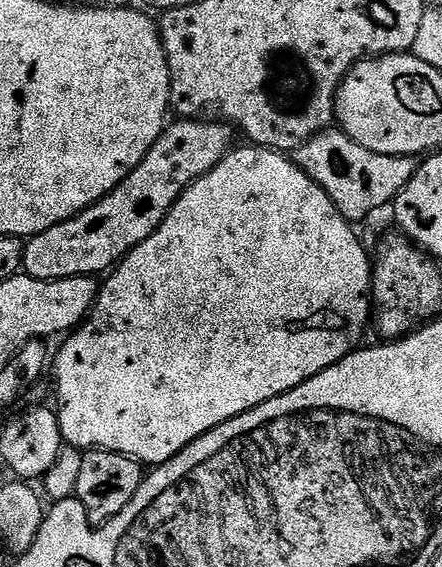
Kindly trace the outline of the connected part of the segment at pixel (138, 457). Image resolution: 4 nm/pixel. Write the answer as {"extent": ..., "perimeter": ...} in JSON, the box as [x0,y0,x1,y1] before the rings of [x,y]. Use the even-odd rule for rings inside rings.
{"extent":[52,147,372,466],"perimeter":[[[235,147],[227,152],[225,158],[211,172],[204,174],[186,187],[184,194],[180,194],[180,198],[172,206],[172,210],[168,210],[164,222],[160,222],[160,226],[156,231],[148,238],[144,238],[144,242],[140,242],[140,246],[136,246],[128,255],[123,256],[113,271],[101,281],[94,309],[90,311],[90,315],[82,321],[79,327],[75,328],[73,332],[69,333],[61,341],[61,343],[63,342],[62,349],[59,350],[58,357],[55,360],[53,357],[52,360],[52,372],[54,368],[54,376],[58,379],[58,404],[56,403],[56,411],[58,421],[60,422],[60,430],[62,431],[62,439],[69,447],[79,450],[119,452],[125,456],[131,456],[133,460],[138,461],[143,466],[163,464],[172,459],[176,454],[180,454],[180,450],[184,450],[184,446],[188,446],[196,438],[208,434],[208,430],[212,430],[216,426],[220,426],[224,422],[228,422],[232,418],[236,418],[240,414],[244,414],[248,410],[252,410],[256,406],[276,398],[280,394],[290,392],[296,386],[308,382],[308,378],[328,370],[328,366],[340,362],[348,353],[355,351],[359,347],[360,341],[358,339],[365,334],[366,323],[369,320],[371,323],[372,320],[372,256],[366,253],[365,246],[358,241],[358,236],[354,233],[355,225],[343,218],[340,210],[332,202],[332,198],[328,198],[326,191],[308,174],[304,174],[304,170],[300,170],[289,155],[275,152],[273,148],[245,147]]]}

